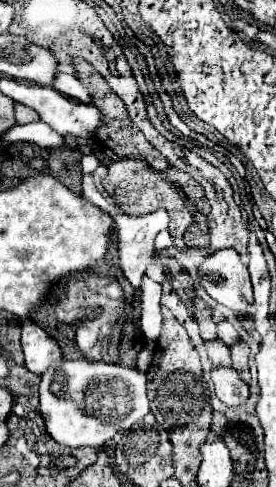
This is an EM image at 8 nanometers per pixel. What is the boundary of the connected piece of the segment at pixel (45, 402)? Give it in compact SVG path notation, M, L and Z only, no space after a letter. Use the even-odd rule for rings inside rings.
M61 359L41 373L39 413L47 433L65 447L99 447L109 443L119 431L131 429L149 413L145 393L145 373L111 363L89 363L87 359Z

